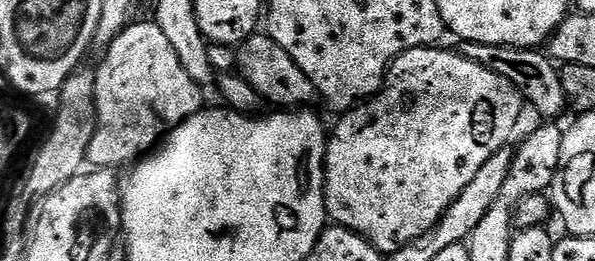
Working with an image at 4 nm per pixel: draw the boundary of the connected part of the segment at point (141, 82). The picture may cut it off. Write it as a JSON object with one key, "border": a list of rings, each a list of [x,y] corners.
{"border":[[[130,22],[104,55],[101,67],[96,68],[93,95],[97,132],[87,140],[85,148],[85,162],[93,169],[109,169],[117,165],[113,163],[132,164],[158,146],[165,123],[181,123],[203,107],[202,88],[187,77],[187,69],[179,65],[175,49],[171,49],[157,22]]]}

